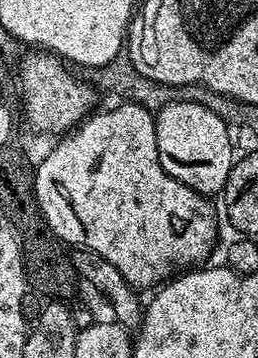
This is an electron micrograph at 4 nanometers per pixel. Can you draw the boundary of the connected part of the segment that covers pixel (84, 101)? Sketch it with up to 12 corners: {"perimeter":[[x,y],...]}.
{"perimeter":[[46,50],[17,64],[21,103],[39,132],[70,133],[96,89]]}

